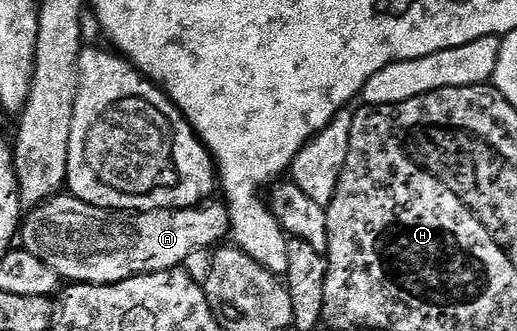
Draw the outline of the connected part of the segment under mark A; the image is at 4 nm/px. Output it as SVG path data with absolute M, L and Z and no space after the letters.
M61 192L55 198L48 199L42 205L37 206L35 210L27 211L26 217L22 222L22 246L29 250L38 260L46 263L53 272L62 280L67 280L72 284L91 284L94 286L110 286L114 282L121 282L127 278L133 278L139 274L153 274L163 270L175 270L183 267L191 254L199 250L208 250L221 245L223 238L227 239L230 234L230 221L228 219L228 208L223 201L209 200L198 206L188 206L184 210L141 210L133 212L130 210L107 210L86 204L82 200L73 198L71 193Z

